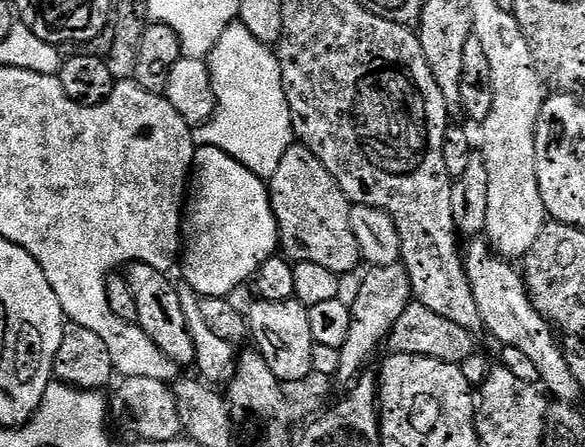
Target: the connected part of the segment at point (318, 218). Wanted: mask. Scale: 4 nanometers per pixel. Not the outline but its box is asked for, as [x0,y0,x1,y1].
[267,142,362,274]

